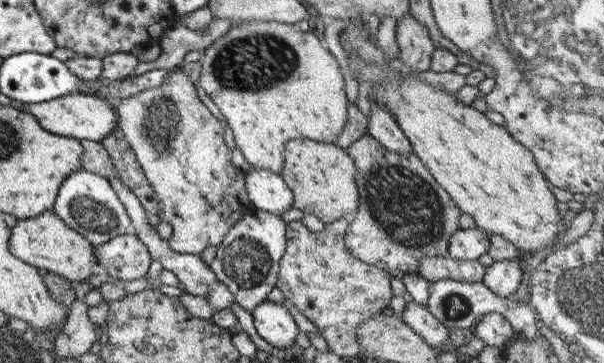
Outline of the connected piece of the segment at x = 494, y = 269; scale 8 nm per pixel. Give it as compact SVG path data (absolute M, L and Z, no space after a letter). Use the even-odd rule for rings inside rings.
M516 258L500 262L493 261L485 267L481 281L494 295L512 298L523 275L522 263L522 260Z

